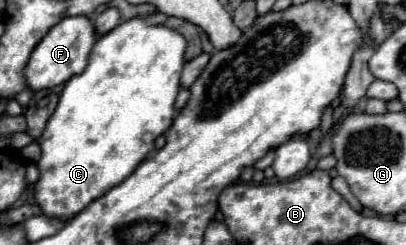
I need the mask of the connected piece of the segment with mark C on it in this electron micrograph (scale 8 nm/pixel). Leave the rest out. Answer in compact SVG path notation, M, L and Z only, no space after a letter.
M137 17L117 25L107 35L99 37L85 71L71 77L59 97L59 105L43 135L39 137L41 157L35 163L39 179L35 183L35 203L47 219L73 219L93 199L101 197L107 189L121 183L133 169L155 149L155 139L171 127L173 105L179 93L179 75L183 67L185 39L165 25L151 25L147 19Z

